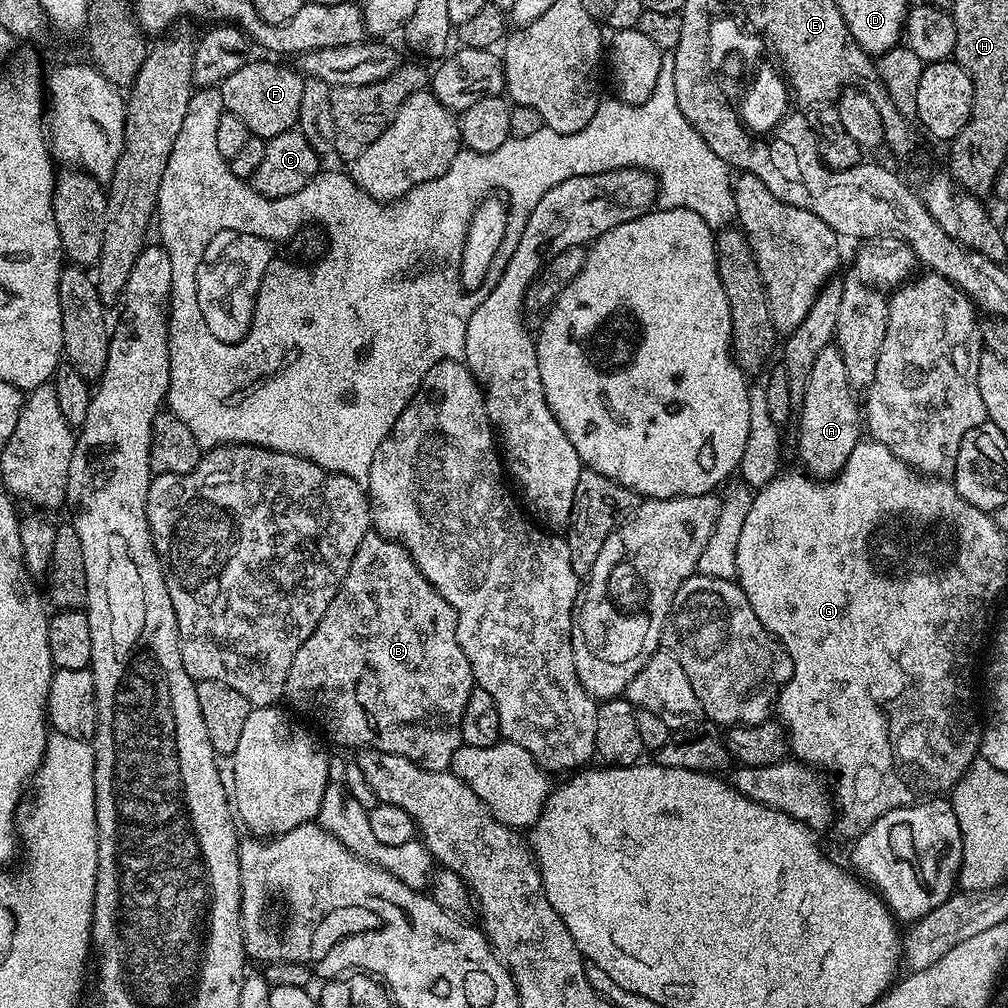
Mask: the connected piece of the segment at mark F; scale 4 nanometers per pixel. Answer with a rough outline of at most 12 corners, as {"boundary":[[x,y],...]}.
{"boundary":[[257,58],[218,85],[266,142],[293,131],[305,77]]}

